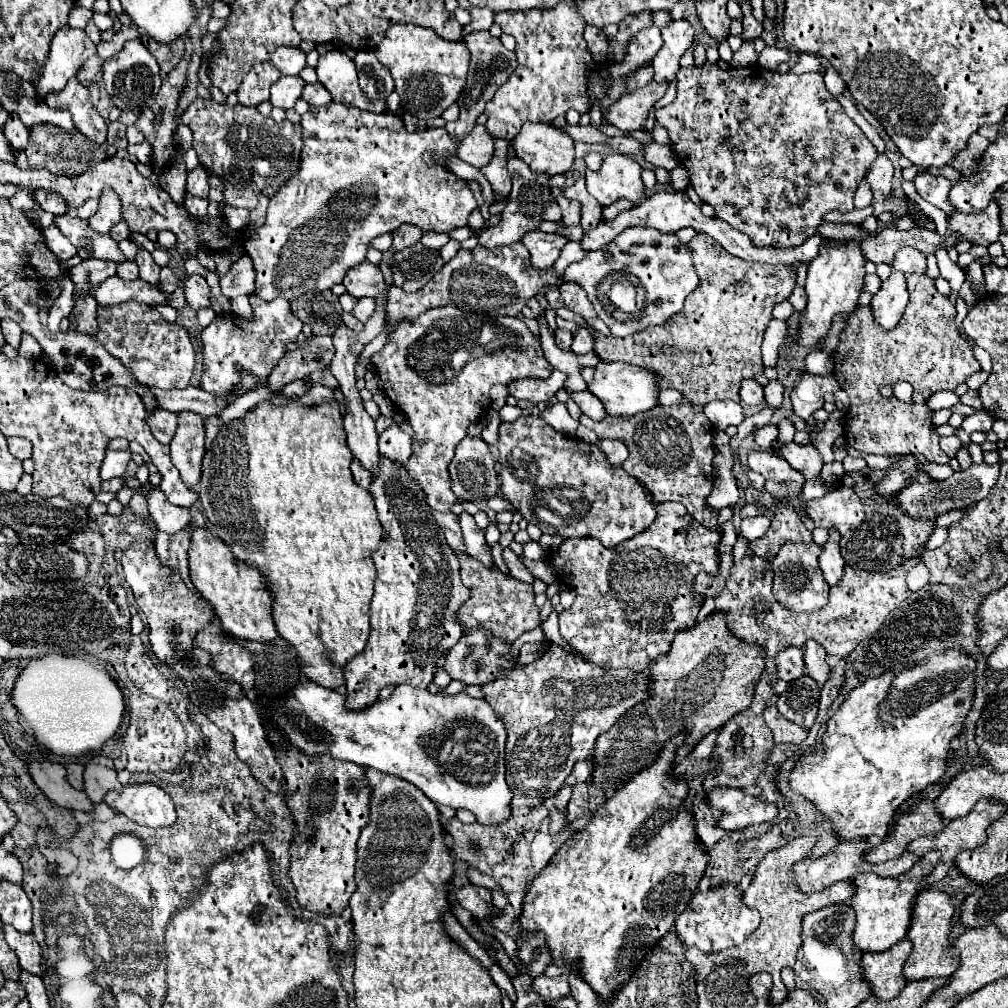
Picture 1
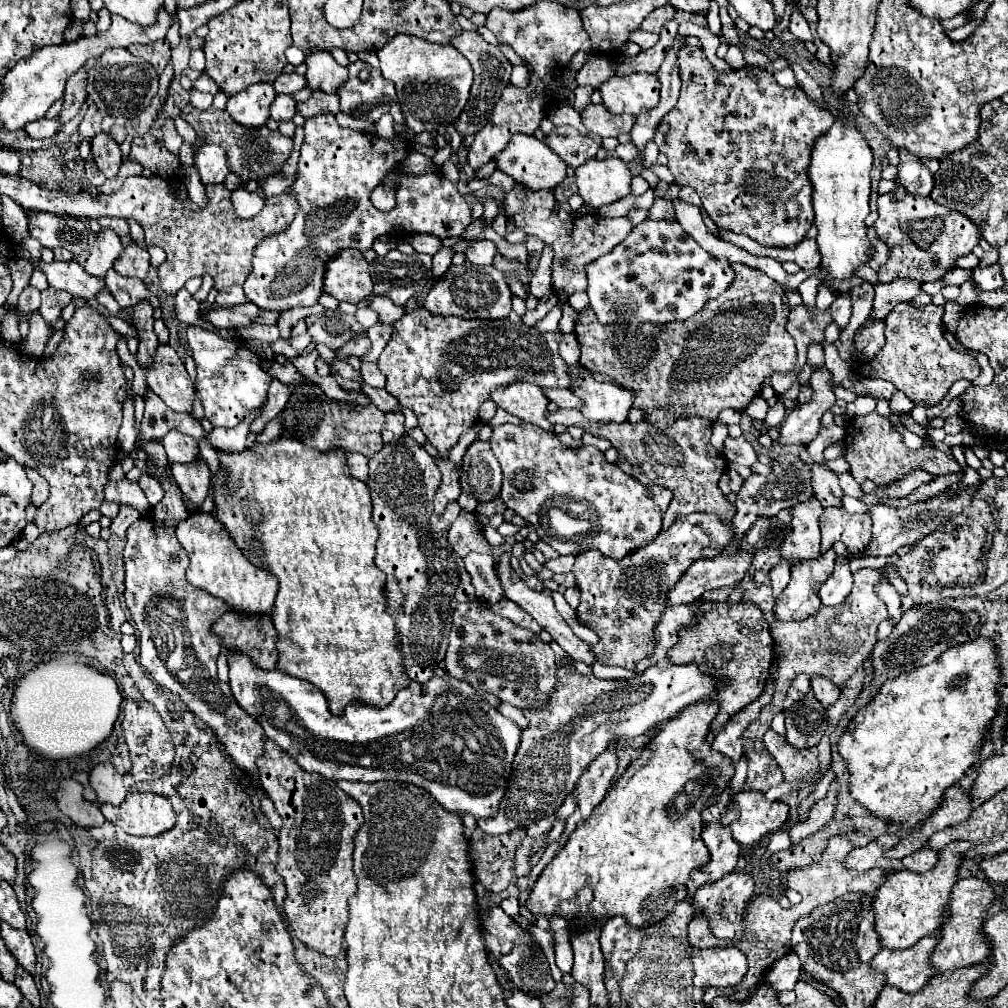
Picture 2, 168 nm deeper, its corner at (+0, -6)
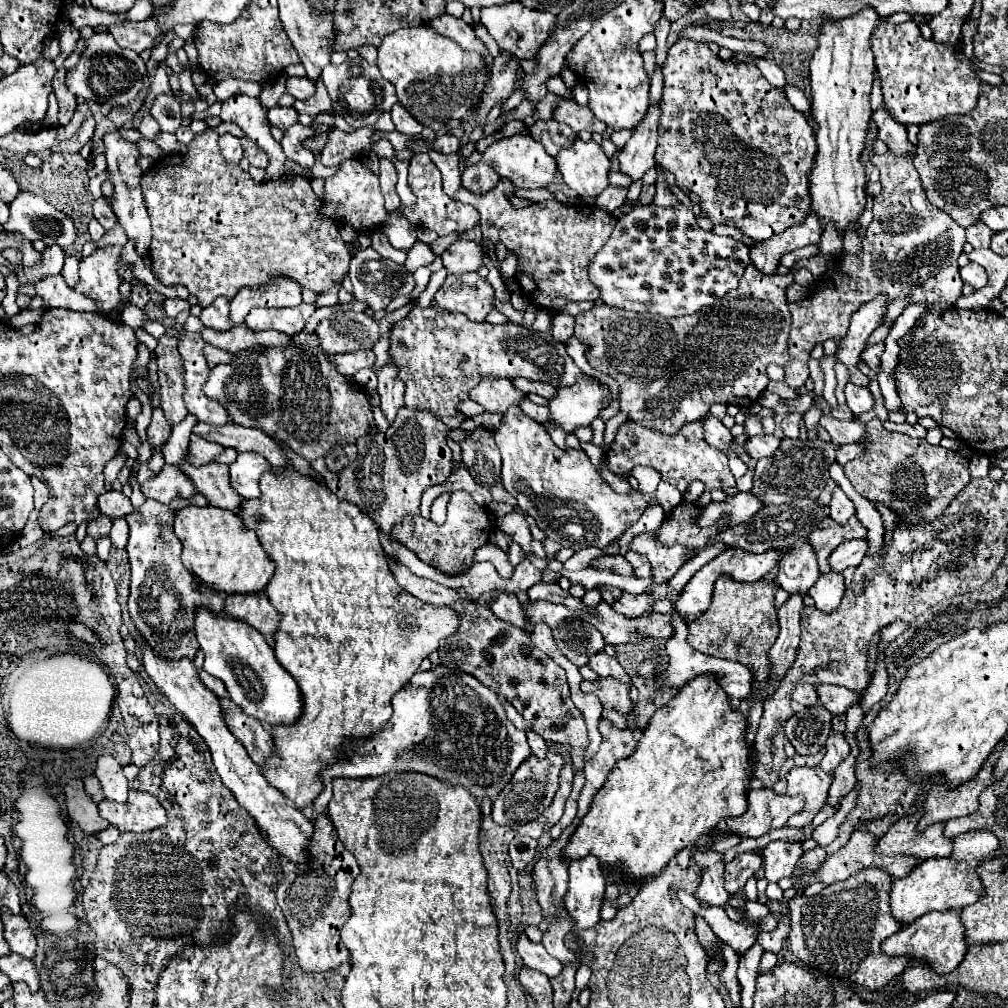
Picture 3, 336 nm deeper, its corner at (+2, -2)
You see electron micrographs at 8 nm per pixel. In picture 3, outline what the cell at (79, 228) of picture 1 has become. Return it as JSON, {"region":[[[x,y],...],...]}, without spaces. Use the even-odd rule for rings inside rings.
{"region":[[[19,192],[11,202],[11,218],[3,224],[7,232],[21,234],[27,240],[43,240],[47,246],[71,246],[77,238],[75,226],[67,214],[45,202],[41,196]]]}

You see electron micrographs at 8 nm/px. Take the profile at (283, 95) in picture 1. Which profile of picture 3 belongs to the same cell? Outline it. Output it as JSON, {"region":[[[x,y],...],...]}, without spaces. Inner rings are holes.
{"region":[[[273,106],[269,110],[269,122],[271,122],[271,126],[277,126],[281,130],[293,126],[297,122],[297,116],[299,114],[291,106]]]}

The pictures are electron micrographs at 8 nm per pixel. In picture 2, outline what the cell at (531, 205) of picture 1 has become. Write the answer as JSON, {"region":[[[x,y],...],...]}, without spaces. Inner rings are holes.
{"region":[[[475,240],[465,250],[465,262],[475,264],[475,266],[489,266],[489,264],[493,264],[495,252],[497,252],[497,248],[491,240]]]}

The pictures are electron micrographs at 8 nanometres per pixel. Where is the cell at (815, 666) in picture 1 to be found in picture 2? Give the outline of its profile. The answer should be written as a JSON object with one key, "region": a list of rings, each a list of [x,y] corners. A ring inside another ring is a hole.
{"region":[[[813,676],[811,678],[811,690],[815,694],[815,698],[827,708],[831,706],[833,702],[837,702],[841,690],[837,686],[833,686],[829,680],[825,680],[823,676]]]}

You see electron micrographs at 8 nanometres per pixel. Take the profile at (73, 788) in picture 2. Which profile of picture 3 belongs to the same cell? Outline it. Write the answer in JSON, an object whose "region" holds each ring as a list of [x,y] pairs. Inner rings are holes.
{"region":[[[65,788],[65,804],[67,804],[67,812],[69,818],[75,820],[79,824],[79,828],[87,834],[97,834],[99,830],[105,830],[109,826],[107,820],[103,820],[99,816],[97,804],[85,794],[83,788]]]}

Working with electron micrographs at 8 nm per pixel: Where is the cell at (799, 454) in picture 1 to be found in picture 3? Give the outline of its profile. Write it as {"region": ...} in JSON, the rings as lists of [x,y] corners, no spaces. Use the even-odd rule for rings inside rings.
{"region":[[[835,488],[833,490],[833,498],[831,498],[831,518],[835,520],[835,522],[847,522],[853,514],[855,514],[855,506],[853,506],[853,502],[843,494],[843,490],[841,488]]]}

